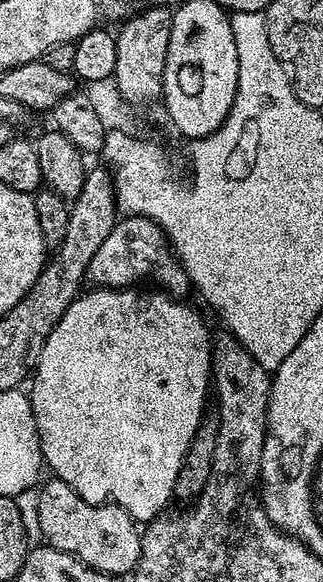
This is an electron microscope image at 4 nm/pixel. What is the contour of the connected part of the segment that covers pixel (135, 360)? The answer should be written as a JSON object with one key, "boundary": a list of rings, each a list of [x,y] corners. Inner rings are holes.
{"boundary":[[[90,288],[90,291],[88,290],[89,289],[79,293],[78,297],[74,299],[74,303],[67,308],[64,312],[64,316],[60,316],[60,320],[52,328],[52,332],[48,337],[46,337],[46,343],[38,357],[37,367],[32,374],[32,381],[29,383],[29,386],[31,386],[28,388],[28,395],[32,406],[32,412],[36,416],[36,424],[38,425],[38,435],[40,436],[40,444],[42,445],[42,461],[48,467],[48,470],[51,470],[51,472],[54,473],[51,475],[53,475],[57,481],[68,484],[84,500],[88,500],[97,506],[103,504],[116,505],[120,507],[121,510],[127,510],[135,522],[139,524],[149,524],[169,507],[166,506],[169,502],[172,502],[172,499],[174,498],[174,489],[178,483],[178,477],[182,471],[182,465],[186,459],[186,454],[189,452],[192,440],[200,428],[204,415],[207,413],[206,393],[208,393],[209,390],[211,393],[212,390],[212,330],[209,330],[209,328],[206,327],[205,320],[202,319],[188,303],[186,303],[186,300],[179,300],[177,297],[171,296],[158,288]]]}

